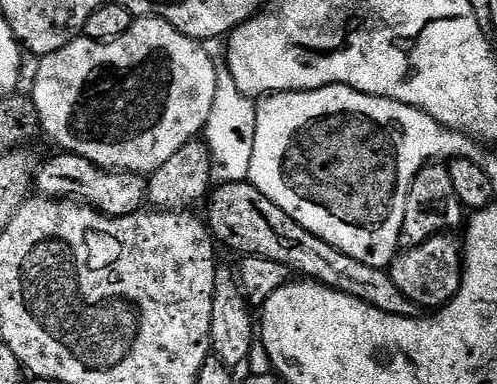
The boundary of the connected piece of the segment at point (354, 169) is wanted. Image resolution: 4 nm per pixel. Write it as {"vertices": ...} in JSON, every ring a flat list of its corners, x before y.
{"vertices":[[325,83,316,89,266,96,257,105,255,151,251,151,248,179,275,207,291,215,295,223,324,241,335,238,336,248,352,257,357,245,365,249,365,241,361,241,361,237,349,237,347,233,377,229,377,225,389,217,389,193,393,193,393,177,389,177,389,169,385,169,385,161,381,161,377,153,373,153,373,161,357,161,357,96,360,93,349,85]]}

